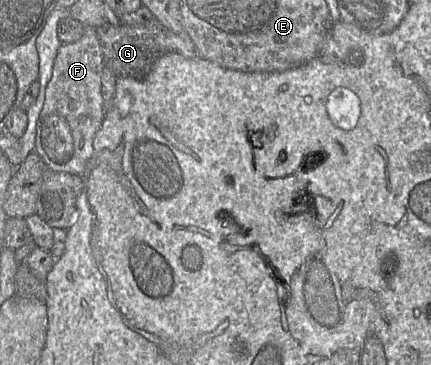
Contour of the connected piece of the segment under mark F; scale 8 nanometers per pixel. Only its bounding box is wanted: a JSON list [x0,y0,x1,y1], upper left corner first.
[34,26,105,177]

